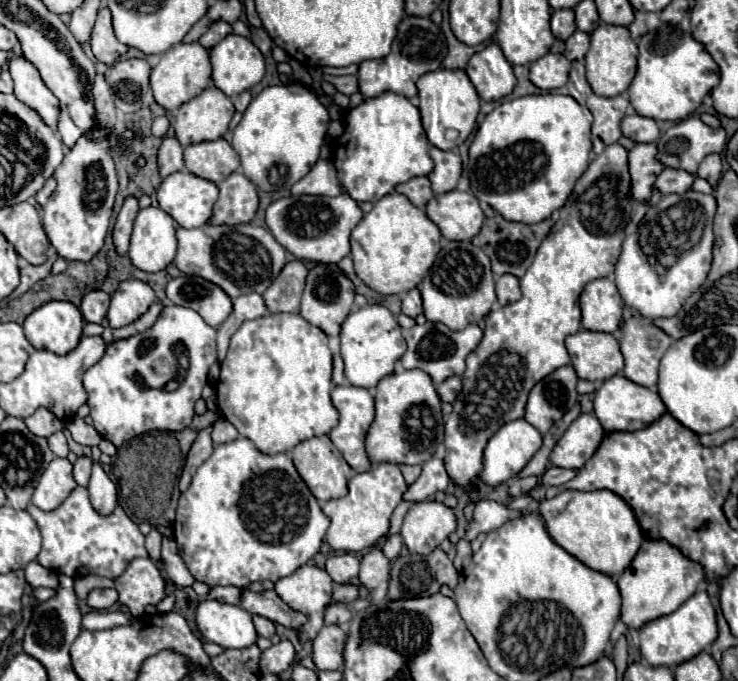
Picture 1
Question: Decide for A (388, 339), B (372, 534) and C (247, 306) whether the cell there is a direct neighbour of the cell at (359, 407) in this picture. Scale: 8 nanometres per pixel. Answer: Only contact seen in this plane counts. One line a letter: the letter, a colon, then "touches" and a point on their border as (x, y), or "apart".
A: touches (360, 387)
B: touches (364, 471)
C: apart

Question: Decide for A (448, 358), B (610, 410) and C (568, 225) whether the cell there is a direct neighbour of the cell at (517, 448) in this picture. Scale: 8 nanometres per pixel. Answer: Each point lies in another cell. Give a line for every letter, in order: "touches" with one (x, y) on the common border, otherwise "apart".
A: apart
B: apart
C: touches (488, 440)

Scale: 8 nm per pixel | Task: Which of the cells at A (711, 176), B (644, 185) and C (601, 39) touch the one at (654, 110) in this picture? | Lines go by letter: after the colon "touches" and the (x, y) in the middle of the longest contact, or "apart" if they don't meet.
A: apart
B: apart
C: touches (636, 68)

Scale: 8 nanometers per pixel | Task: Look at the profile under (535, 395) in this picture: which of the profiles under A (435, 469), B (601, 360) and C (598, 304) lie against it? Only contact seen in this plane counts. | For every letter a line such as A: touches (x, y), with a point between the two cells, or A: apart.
A: apart
B: touches (574, 370)
C: apart

